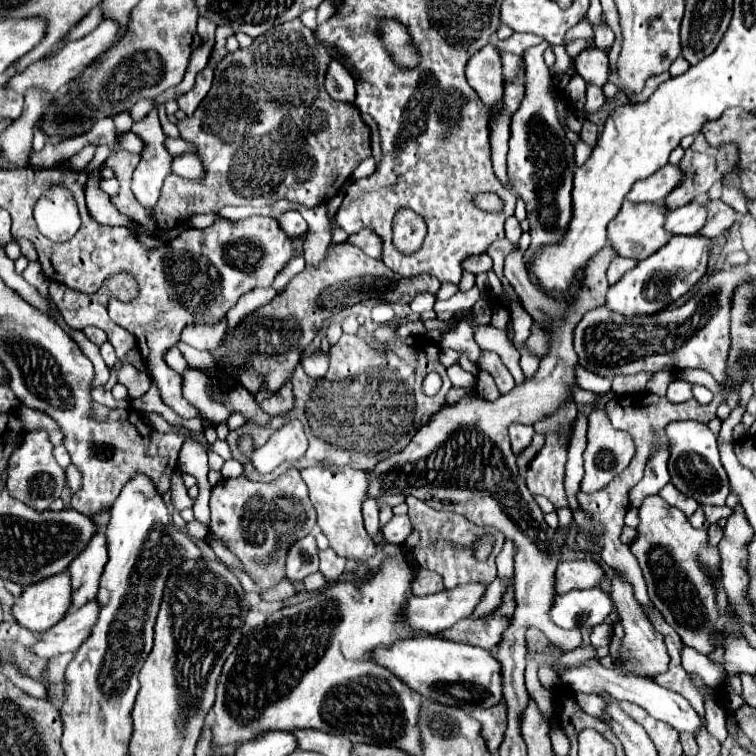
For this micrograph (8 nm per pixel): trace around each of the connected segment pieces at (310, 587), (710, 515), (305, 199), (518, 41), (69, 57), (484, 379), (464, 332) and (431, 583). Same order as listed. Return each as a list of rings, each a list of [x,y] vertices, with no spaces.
[[[318,571],[318,573],[314,573],[314,575],[308,575],[306,579],[304,579],[304,587],[306,587],[306,591],[316,591],[316,589],[322,589],[326,585],[326,579],[324,579],[324,575]]]
[[[702,507],[704,509],[704,513],[706,513],[706,519],[710,521],[710,523],[718,523],[720,519],[726,519],[726,517],[730,517],[730,513],[732,513],[732,509],[730,507]]]
[[[300,19],[270,29],[266,35],[256,37],[246,49],[228,53],[224,61],[216,65],[214,85],[208,97],[204,97],[198,109],[184,119],[184,139],[192,141],[200,153],[206,153],[206,179],[202,183],[194,183],[180,179],[178,175],[168,175],[156,207],[144,209],[130,191],[130,179],[140,157],[118,149],[106,159],[106,165],[112,167],[116,171],[116,179],[120,179],[120,191],[112,197],[112,203],[148,231],[172,229],[178,221],[194,213],[210,213],[224,205],[260,207],[272,205],[278,199],[290,199],[308,207],[326,203],[342,189],[360,161],[372,153],[370,129],[364,125],[364,121],[360,123],[360,111],[354,105],[334,101],[324,89],[324,75],[330,61],[332,57],[328,55],[326,47],[316,41],[314,33],[304,27]]]
[[[514,33],[508,39],[498,40],[496,47],[498,50],[507,51],[515,55],[522,56],[524,51],[544,41],[543,37],[532,33]]]
[[[104,19],[92,33],[88,33],[86,37],[72,41],[68,45],[64,45],[54,57],[50,59],[42,59],[36,61],[34,65],[30,65],[22,75],[16,75],[8,81],[8,87],[16,89],[18,93],[24,93],[30,87],[40,87],[40,89],[48,89],[50,93],[60,91],[68,81],[72,81],[72,77],[78,77],[90,63],[96,61],[96,57],[104,55],[106,51],[112,49],[112,45],[116,45],[120,39],[120,25],[114,19]]]
[[[481,370],[478,375],[475,389],[479,390],[486,401],[493,401],[500,396],[494,378],[484,370]]]
[[[458,321],[458,325],[444,333],[442,335],[442,341],[440,341],[440,347],[442,349],[454,349],[458,353],[464,353],[468,355],[468,359],[480,369],[480,347],[476,345],[474,337],[472,337],[472,325],[468,321]]]
[[[419,569],[412,582],[411,592],[416,596],[432,595],[432,593],[438,593],[444,589],[443,579],[428,569]]]

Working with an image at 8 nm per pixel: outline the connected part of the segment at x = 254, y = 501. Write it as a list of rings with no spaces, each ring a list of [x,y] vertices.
[[[288,471],[270,483],[250,481],[244,475],[222,479],[212,487],[210,513],[210,533],[240,559],[244,571],[260,589],[270,589],[284,579],[290,547],[316,525],[316,511],[300,473]]]

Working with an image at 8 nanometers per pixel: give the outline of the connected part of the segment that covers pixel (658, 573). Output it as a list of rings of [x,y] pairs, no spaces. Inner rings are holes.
[[[646,497],[640,505],[638,537],[632,541],[630,551],[638,559],[650,601],[662,613],[666,623],[680,635],[682,643],[708,655],[724,647],[724,633],[744,637],[738,617],[732,609],[724,613],[716,603],[716,581],[720,579],[720,553],[718,547],[708,543],[708,531],[690,525],[688,517],[668,505],[662,497]]]

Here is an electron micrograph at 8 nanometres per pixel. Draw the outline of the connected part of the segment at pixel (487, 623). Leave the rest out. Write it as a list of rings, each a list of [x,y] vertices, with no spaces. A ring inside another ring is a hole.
[[[508,587],[508,591],[502,597],[502,603],[490,615],[484,615],[478,619],[464,619],[458,625],[440,631],[440,637],[446,637],[456,643],[484,647],[484,649],[492,651],[498,645],[506,627],[510,625],[514,609],[516,609],[514,589]]]

